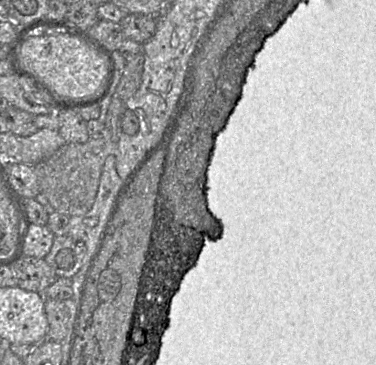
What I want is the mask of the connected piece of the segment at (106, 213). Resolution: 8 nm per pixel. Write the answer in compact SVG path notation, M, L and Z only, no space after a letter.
M109 155L105 159L100 176L98 191L91 209L83 215L78 215L69 218L68 233L64 235L70 235L73 238L82 241L86 247L86 254L83 261L83 265L81 266L80 270L71 278L72 296L65 301L67 309L69 311L69 324L74 316L76 307L79 305L79 293L86 270L89 266L93 254L95 253L99 245L105 228L116 206L117 200L122 190L124 189L126 183L127 182L124 182L119 177L116 171L114 155Z

